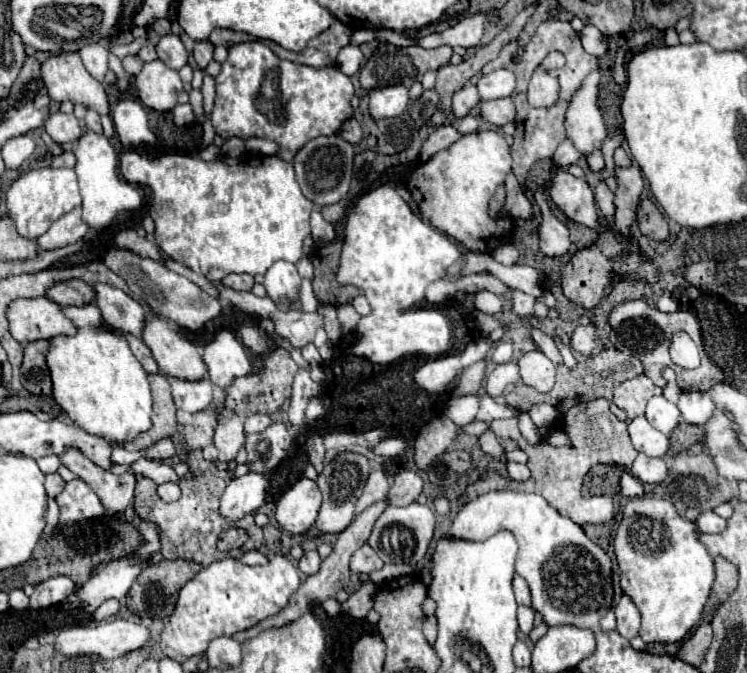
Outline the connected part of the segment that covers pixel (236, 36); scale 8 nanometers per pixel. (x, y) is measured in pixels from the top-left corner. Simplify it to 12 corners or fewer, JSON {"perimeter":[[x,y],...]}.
{"perimeter":[[216,28],[210,34],[214,46],[226,48],[250,40],[244,32]]}

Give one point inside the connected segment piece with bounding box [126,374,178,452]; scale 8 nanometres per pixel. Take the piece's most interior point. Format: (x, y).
(165, 425)

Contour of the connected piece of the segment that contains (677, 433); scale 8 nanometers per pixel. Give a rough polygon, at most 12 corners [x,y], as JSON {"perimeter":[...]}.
{"perimeter":[[680,422],[672,430],[670,456],[704,436],[702,428]]}

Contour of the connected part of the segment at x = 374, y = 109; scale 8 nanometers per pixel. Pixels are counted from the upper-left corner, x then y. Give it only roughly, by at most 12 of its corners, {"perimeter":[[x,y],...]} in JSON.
{"perimeter":[[408,88],[372,90],[370,118],[400,116],[408,106]]}

